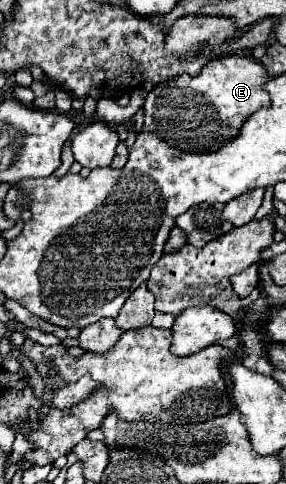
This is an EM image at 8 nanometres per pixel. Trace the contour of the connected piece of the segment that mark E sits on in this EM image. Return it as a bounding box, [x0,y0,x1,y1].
[144,55,270,151]

